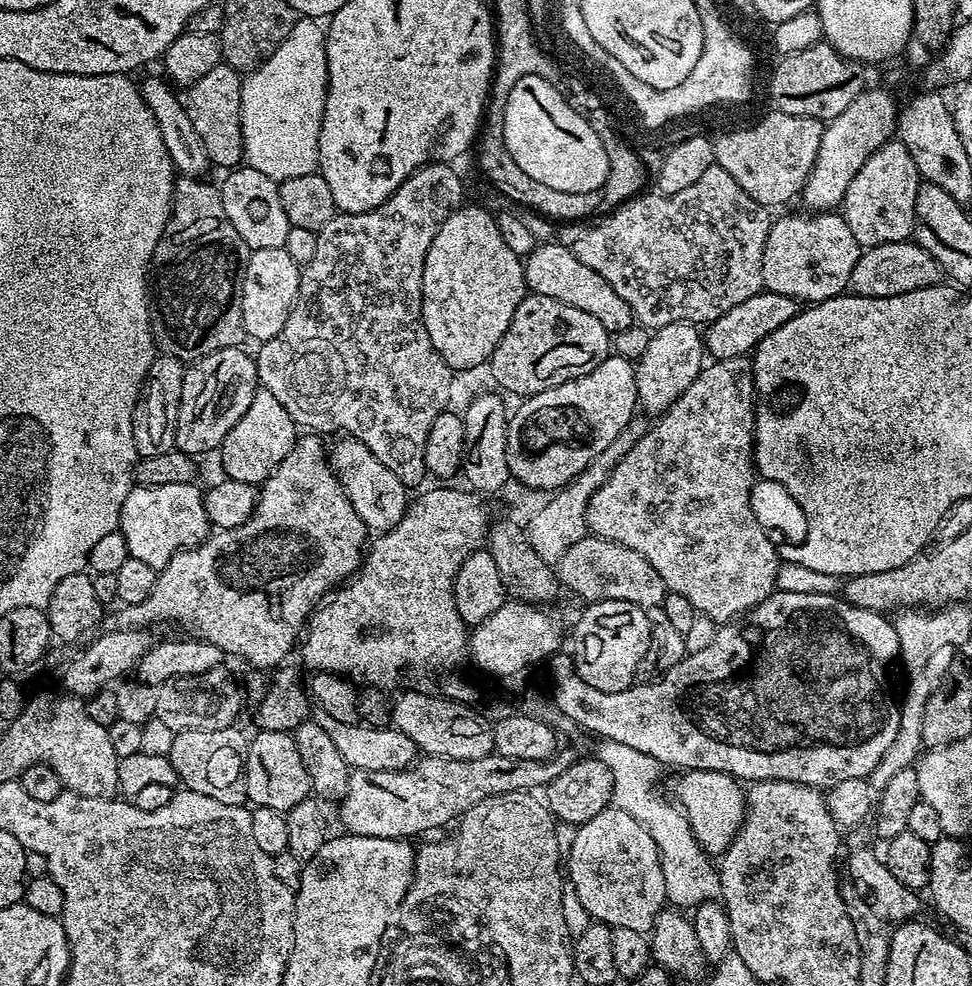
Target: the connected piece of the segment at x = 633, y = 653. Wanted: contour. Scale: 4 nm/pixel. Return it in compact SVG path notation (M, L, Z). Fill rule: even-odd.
M597 600L589 603L588 608L580 616L576 629L571 629L572 649L570 655L577 676L586 682L586 686L594 686L594 690L602 690L606 694L614 694L618 690L626 690L637 683L636 671L646 654L646 646L650 646L650 622L645 609L634 602L618 602L617 600Z

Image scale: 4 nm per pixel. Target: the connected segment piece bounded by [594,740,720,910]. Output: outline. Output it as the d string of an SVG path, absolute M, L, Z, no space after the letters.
M600 740L597 745L595 759L606 762L606 766L610 766L610 774L614 774L612 804L638 818L638 822L646 826L650 838L654 838L654 846L658 846L666 882L667 903L680 910L692 910L697 904L717 899L720 895L720 873L717 865L694 838L694 830L685 818L683 808L675 803L667 804L656 793L656 783L662 772L661 764L650 758L650 754L642 754L642 750L634 750L623 742Z

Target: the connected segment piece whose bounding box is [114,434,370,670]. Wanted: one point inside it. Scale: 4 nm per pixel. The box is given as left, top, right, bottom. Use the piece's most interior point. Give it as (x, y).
(249, 590)

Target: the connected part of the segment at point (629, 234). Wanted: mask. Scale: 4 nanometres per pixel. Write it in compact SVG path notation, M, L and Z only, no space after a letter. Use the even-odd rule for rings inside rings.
M711 164L694 186L678 190L678 194L648 195L634 196L611 209L604 214L608 216L578 233L576 241L570 244L578 262L590 266L594 274L602 274L602 278L614 286L614 294L619 294L626 306L630 306L635 323L649 330L674 322L707 326L738 303L760 293L764 288L762 250L772 229L773 217L768 216L769 209L750 198L722 166Z

